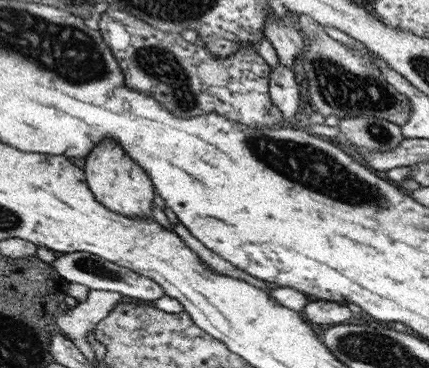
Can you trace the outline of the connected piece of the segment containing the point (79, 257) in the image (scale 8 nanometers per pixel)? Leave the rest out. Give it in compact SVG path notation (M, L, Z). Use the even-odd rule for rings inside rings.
M76 251L72 253L56 253L56 260L52 261L54 271L61 275L69 283L80 283L86 285L89 289L97 289L104 291L115 291L134 297L136 299L143 299L146 301L156 301L166 293L158 283L132 271L127 267L122 267L118 263L106 261L98 255L86 253L85 251Z

